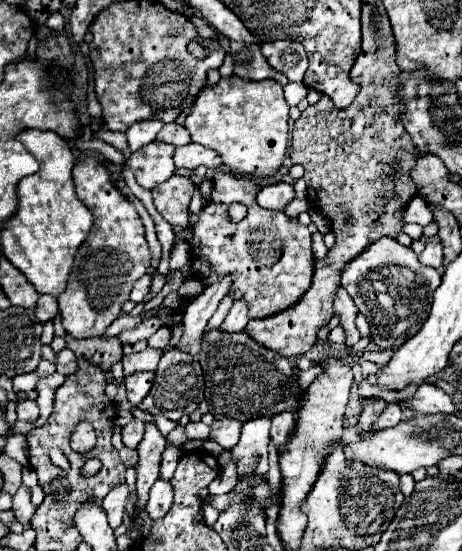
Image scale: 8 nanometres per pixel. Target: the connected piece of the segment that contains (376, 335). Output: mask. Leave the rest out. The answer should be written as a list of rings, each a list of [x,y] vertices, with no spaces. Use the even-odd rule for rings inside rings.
[[[380,238],[374,244],[370,244],[354,262],[350,262],[342,272],[342,286],[348,290],[350,298],[354,300],[358,312],[362,312],[370,324],[372,330],[372,342],[382,350],[396,350],[406,340],[410,340],[426,322],[426,316],[430,312],[430,300],[432,300],[432,274],[440,274],[434,268],[422,266],[418,256],[412,252],[412,248],[406,248],[398,244],[394,238]]]

